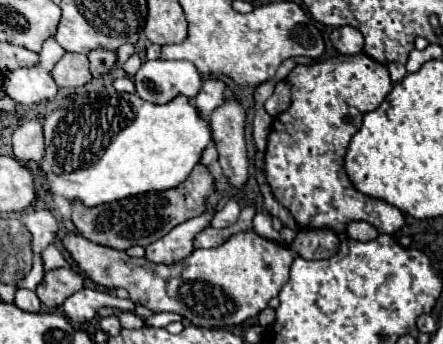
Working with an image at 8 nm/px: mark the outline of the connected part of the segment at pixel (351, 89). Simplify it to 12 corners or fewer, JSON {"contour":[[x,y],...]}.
{"contour":[[365,52],[297,64],[265,176],[301,228],[385,234],[403,212],[345,150],[393,88]]}

